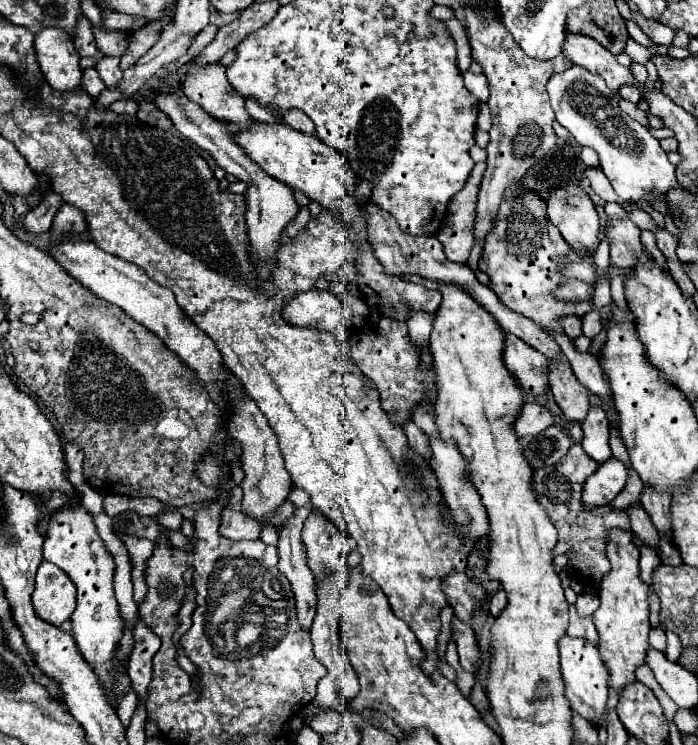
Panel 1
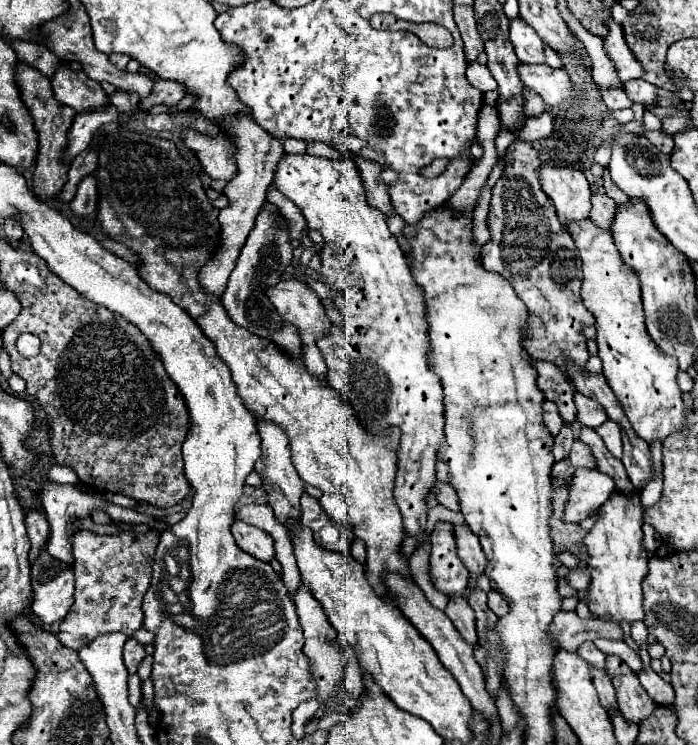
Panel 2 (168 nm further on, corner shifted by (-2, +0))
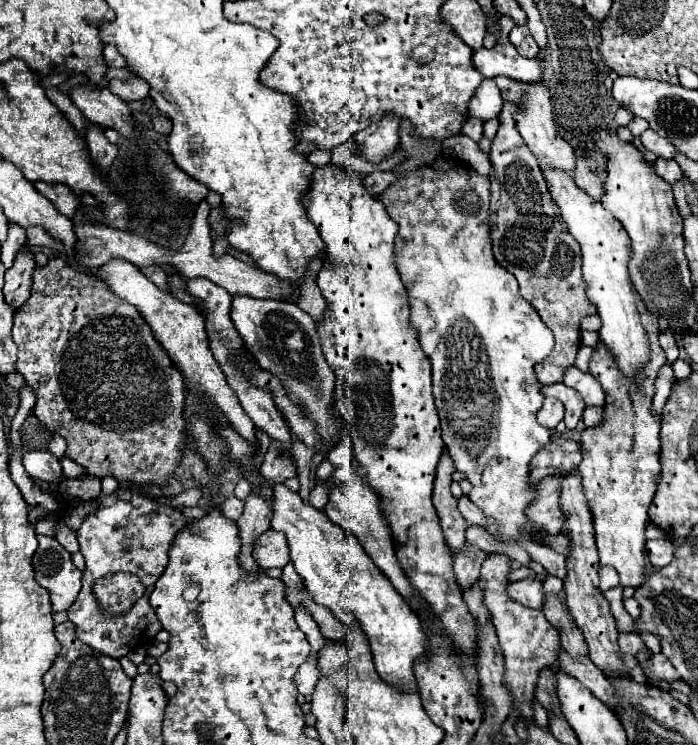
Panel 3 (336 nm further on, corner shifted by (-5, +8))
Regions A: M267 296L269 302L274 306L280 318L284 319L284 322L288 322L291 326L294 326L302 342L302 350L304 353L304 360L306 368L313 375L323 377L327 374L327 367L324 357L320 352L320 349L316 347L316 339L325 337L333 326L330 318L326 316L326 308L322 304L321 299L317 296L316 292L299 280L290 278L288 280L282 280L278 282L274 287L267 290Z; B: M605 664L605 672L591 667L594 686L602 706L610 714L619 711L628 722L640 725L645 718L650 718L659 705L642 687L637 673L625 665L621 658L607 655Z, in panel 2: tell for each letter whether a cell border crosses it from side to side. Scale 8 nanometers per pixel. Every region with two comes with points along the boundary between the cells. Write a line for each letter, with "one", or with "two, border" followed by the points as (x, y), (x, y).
A: one
B: two, border (607, 671), (606, 674), (615, 689), (619, 710)

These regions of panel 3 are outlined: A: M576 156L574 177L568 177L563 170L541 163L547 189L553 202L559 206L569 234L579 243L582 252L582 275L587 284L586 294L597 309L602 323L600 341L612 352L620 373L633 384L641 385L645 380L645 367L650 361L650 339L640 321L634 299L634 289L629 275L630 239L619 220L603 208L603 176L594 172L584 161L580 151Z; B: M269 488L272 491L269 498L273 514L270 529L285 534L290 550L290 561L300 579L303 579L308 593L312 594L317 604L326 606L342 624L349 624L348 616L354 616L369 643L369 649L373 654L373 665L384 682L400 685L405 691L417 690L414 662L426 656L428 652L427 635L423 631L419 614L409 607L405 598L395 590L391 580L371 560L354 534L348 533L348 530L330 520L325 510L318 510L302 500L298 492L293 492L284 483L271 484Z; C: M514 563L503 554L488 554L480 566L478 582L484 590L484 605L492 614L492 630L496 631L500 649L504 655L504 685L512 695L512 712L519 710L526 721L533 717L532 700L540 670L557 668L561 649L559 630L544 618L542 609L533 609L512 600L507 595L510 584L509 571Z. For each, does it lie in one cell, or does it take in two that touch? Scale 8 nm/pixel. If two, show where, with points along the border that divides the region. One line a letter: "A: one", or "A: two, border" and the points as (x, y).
A: two, border (574, 177), (574, 181), (581, 189), (590, 197), (600, 201)
B: one
C: one

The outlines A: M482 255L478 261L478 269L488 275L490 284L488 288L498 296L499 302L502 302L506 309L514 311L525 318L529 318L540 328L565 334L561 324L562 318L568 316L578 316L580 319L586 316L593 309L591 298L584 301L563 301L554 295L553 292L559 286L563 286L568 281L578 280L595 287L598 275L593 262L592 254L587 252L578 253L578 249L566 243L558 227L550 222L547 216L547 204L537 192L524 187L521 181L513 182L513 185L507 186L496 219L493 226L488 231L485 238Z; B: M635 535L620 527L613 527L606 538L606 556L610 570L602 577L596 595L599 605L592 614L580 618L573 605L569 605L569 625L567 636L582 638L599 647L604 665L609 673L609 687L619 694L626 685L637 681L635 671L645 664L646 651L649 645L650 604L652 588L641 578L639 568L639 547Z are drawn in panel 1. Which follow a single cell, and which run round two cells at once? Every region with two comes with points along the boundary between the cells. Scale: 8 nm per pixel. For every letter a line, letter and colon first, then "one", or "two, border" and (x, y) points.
A: one
B: two, border (591, 616), (598, 635), (597, 644), (599, 646)

